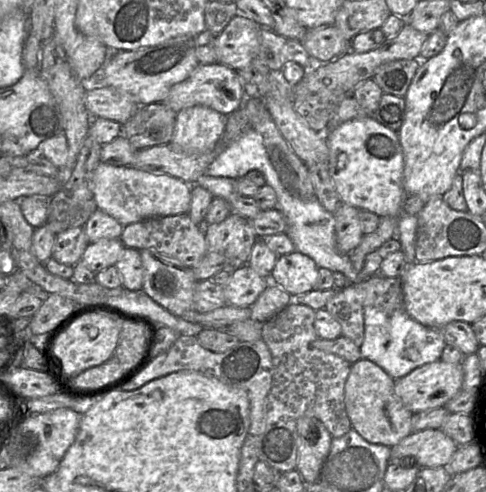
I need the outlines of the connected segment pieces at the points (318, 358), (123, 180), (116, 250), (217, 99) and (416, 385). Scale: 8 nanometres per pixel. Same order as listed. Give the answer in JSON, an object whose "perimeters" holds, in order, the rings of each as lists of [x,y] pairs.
{"perimeters":[[[[292,300],[292,302],[287,307],[285,307],[281,312],[279,312],[272,319],[265,322],[262,327],[262,339],[267,344],[272,354],[274,372],[273,372],[272,385],[267,397],[266,404],[265,404],[265,429],[259,440],[258,458],[260,461],[263,461],[269,464],[270,466],[277,469],[281,473],[294,470],[296,469],[296,466],[297,466],[297,451],[298,451],[297,420],[299,418],[313,417],[313,418],[318,419],[324,424],[324,426],[326,427],[326,429],[329,431],[330,435],[333,438],[338,438],[345,435],[352,428],[350,419],[346,412],[345,395],[344,395],[345,383],[350,373],[351,364],[337,355],[327,353],[313,347],[313,342],[316,339],[318,339],[318,335],[314,327],[315,313],[316,311],[310,308],[309,306],[300,304]]],[[[101,161],[93,171],[92,191],[98,208],[123,226],[155,217],[188,214],[191,204],[191,185],[183,180],[133,166],[114,166]]],[[[120,238],[89,242],[81,260],[95,273],[113,266],[121,258],[125,245]]],[[[224,64],[199,65],[184,81],[174,85],[161,103],[178,113],[184,108],[196,105],[206,106],[226,117],[239,109],[246,99],[238,72]]],[[[440,360],[424,364],[396,379],[394,391],[413,414],[444,407],[462,391],[461,364]]]]}

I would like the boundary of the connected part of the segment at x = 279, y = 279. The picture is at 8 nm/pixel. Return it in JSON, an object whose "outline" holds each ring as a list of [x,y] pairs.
{"outline":[[[294,251],[277,258],[270,274],[270,282],[279,286],[292,299],[315,289],[319,267],[309,256]]]}

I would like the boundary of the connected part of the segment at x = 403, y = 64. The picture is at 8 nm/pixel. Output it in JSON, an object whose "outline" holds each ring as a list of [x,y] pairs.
{"outline":[[[416,59],[388,62],[375,70],[372,80],[383,93],[404,97],[418,68]]]}

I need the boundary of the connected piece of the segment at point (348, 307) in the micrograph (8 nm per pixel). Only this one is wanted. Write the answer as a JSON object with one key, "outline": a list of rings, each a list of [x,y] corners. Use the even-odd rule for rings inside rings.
{"outline":[[[377,273],[367,279],[348,284],[327,301],[325,309],[341,325],[342,335],[352,340],[359,349],[364,341],[364,308],[367,306],[375,307],[385,314],[392,314],[404,308],[401,278],[389,278]]]}

